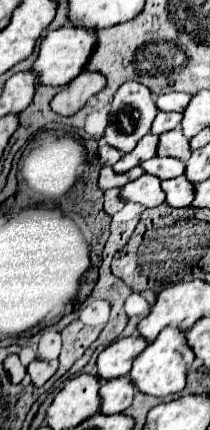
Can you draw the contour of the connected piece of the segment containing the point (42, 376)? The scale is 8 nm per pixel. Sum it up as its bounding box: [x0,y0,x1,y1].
[28,360,58,386]

